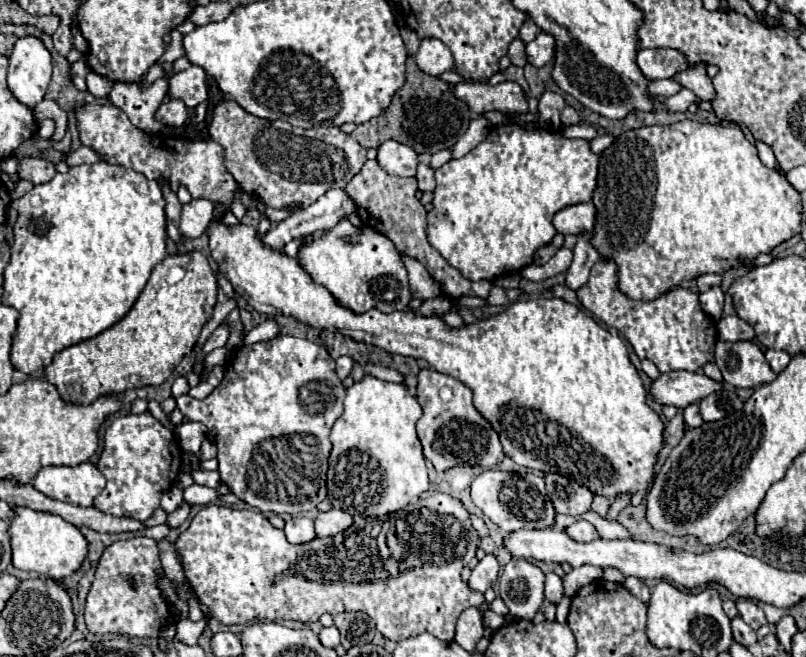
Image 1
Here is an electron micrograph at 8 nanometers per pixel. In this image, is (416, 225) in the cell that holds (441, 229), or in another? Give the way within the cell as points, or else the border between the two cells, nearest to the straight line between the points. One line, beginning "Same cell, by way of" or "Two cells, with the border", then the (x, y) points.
Two cells, with the border (427, 213), (428, 240), (448, 261), (448, 264), (459, 270), (460, 274), (468, 280), (489, 280), (492, 282)

